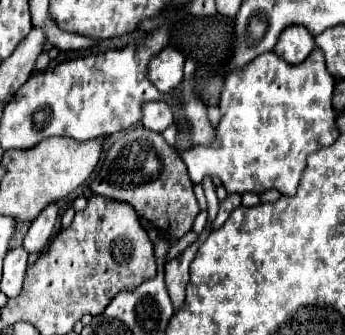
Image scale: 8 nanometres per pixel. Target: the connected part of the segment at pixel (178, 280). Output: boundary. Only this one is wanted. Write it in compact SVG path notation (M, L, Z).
M206 228L206 230L198 236L198 240L182 252L182 256L170 260L170 262L164 266L164 274L166 274L166 276L164 276L164 282L166 282L168 294L170 294L170 298L172 298L174 310L178 310L178 308L184 304L184 290L186 290L188 280L190 280L188 268L190 268L194 256L196 256L200 244L206 240L208 234L210 234L210 228Z

